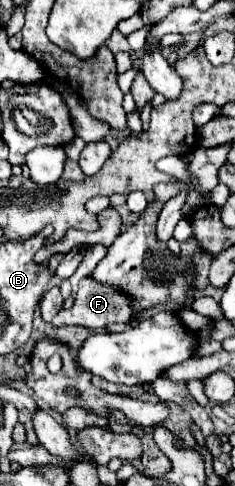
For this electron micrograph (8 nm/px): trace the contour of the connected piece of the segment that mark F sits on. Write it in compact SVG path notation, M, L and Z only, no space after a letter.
M85 276L79 282L79 290L75 294L75 304L69 310L61 310L55 318L53 318L53 326L65 326L65 324L79 324L85 326L89 330L105 330L109 324L129 324L133 318L137 316L135 308L133 308L133 298L129 298L129 294L125 294L121 288L111 286L111 284L103 284L97 282L93 276Z

